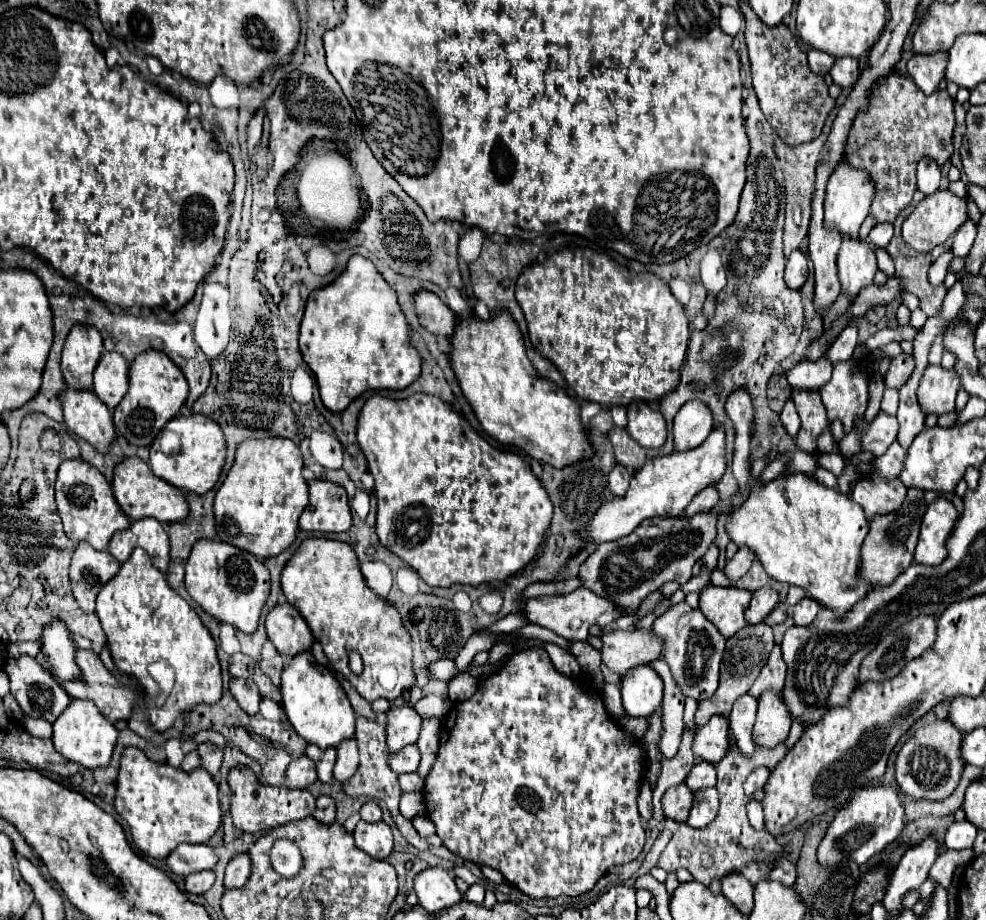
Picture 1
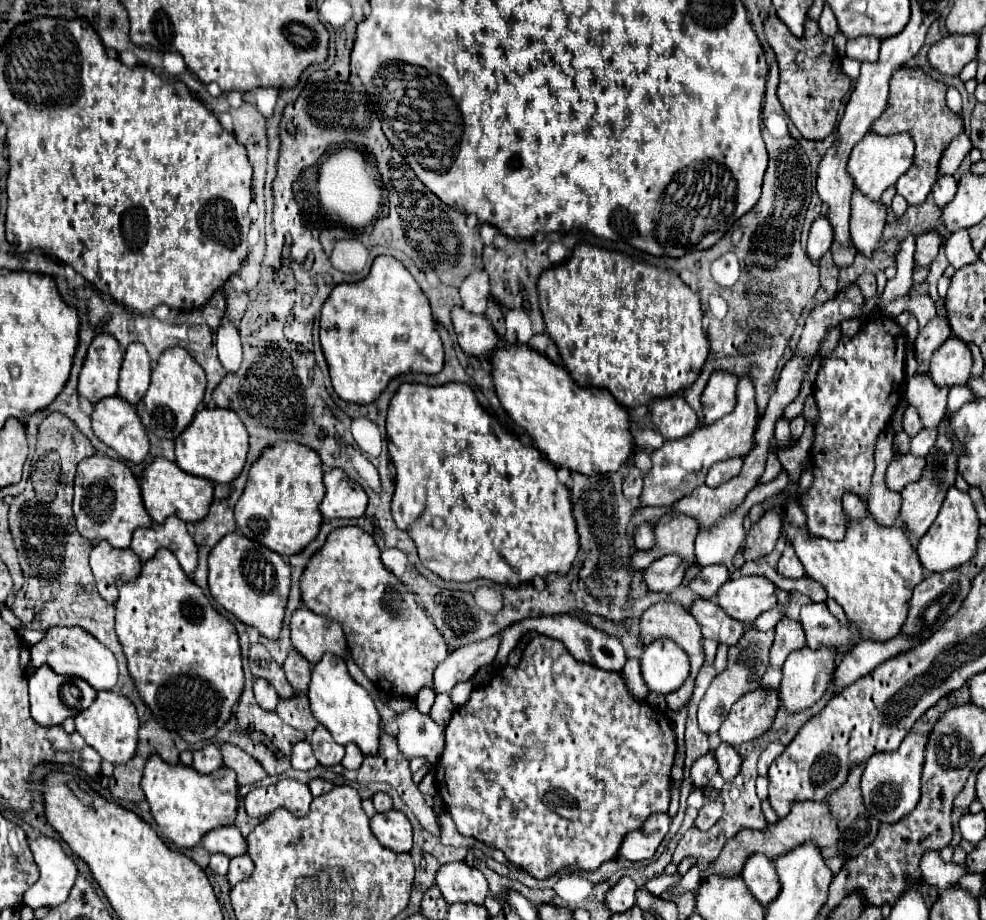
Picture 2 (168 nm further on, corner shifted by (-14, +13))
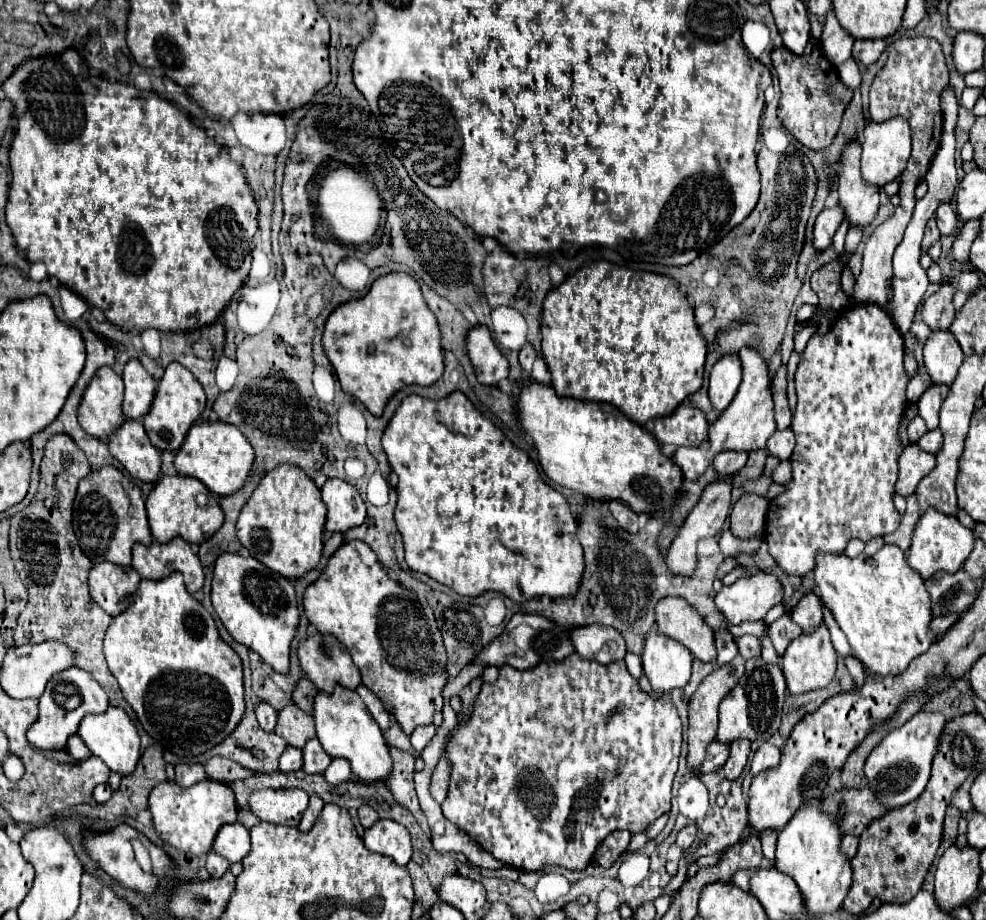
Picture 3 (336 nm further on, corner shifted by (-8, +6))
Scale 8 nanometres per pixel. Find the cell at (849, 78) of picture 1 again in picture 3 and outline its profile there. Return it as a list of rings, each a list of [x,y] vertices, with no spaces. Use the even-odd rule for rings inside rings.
[[[857,39],[853,43],[851,57],[863,65],[869,65],[869,63],[875,63],[883,51],[885,51],[885,41],[881,41],[881,39],[865,39],[865,41]]]

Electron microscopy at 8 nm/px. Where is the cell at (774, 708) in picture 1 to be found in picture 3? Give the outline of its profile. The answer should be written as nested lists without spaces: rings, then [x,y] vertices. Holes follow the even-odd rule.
[[[821,623],[821,627],[815,633],[801,633],[783,653],[781,657],[781,669],[787,681],[787,689],[791,695],[801,695],[809,691],[817,691],[827,687],[833,681],[835,669],[837,669],[837,651],[831,643],[829,631]]]

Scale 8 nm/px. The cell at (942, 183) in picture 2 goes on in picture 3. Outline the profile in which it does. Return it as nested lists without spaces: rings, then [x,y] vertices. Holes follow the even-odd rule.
[[[941,203],[941,207],[937,207],[935,221],[941,235],[953,235],[957,231],[957,215],[949,203]]]

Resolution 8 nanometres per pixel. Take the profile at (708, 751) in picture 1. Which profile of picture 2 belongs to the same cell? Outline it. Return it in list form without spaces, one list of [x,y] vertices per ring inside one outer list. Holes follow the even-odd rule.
[[[759,686],[743,694],[731,708],[719,728],[719,738],[731,746],[741,746],[771,730],[775,714],[781,706],[779,688]]]

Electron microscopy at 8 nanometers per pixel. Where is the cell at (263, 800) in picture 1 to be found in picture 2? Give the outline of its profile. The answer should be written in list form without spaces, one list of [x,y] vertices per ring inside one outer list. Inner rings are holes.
[[[287,778],[273,786],[263,786],[263,788],[251,790],[245,796],[243,804],[245,804],[247,814],[253,818],[265,818],[277,808],[287,808],[293,816],[301,818],[301,816],[307,816],[311,800],[313,800],[313,796],[311,796],[307,784]]]

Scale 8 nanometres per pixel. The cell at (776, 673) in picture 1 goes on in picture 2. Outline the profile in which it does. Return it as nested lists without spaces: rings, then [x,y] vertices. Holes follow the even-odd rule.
[[[787,616],[781,618],[775,626],[775,640],[771,646],[771,664],[783,666],[789,652],[793,652],[795,648],[801,648],[801,646],[805,646],[803,626],[797,620],[791,620]]]

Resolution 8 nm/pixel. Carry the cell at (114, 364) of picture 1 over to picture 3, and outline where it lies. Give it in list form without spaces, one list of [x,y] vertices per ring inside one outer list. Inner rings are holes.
[[[129,359],[123,369],[125,381],[125,399],[123,399],[123,415],[127,419],[141,419],[151,407],[155,393],[155,379],[145,371],[139,359]]]

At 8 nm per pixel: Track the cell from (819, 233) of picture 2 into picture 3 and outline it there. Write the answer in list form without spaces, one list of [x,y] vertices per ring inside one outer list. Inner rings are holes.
[[[835,205],[831,209],[823,209],[817,219],[815,219],[815,227],[813,227],[813,247],[821,253],[831,245],[831,239],[837,231],[837,227],[841,225],[841,221],[845,219],[841,205]]]

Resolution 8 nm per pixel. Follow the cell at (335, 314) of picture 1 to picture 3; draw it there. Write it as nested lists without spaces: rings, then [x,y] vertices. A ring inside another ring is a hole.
[[[385,273],[377,277],[361,299],[341,303],[329,315],[323,329],[323,349],[331,361],[345,395],[361,401],[369,413],[381,415],[387,399],[405,385],[433,385],[443,373],[443,347],[437,319],[427,307],[417,281],[407,273]]]

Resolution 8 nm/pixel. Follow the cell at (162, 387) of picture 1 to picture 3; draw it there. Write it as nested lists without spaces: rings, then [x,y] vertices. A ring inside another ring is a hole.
[[[169,363],[165,367],[165,373],[157,385],[151,409],[143,417],[143,427],[151,439],[151,443],[161,451],[177,451],[189,431],[189,427],[195,423],[195,419],[205,409],[205,391],[201,383],[193,377],[191,371],[187,371],[181,363]]]

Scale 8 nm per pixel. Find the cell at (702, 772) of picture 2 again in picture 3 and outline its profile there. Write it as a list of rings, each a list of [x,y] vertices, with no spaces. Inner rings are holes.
[[[719,741],[709,743],[707,755],[705,755],[705,759],[701,763],[701,769],[699,769],[699,775],[707,775],[711,771],[721,769],[725,765],[725,761],[727,761],[727,749],[729,749],[729,745],[723,745]]]

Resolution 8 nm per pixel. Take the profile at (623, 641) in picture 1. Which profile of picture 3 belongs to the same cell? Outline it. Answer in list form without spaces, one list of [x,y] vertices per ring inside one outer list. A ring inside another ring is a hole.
[[[665,597],[655,607],[655,623],[661,635],[677,639],[695,659],[715,661],[715,635],[703,617],[681,597]]]

